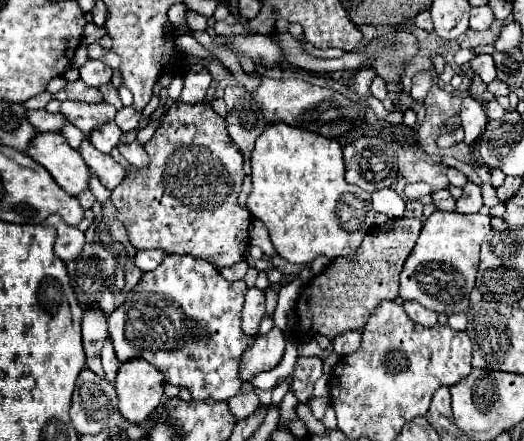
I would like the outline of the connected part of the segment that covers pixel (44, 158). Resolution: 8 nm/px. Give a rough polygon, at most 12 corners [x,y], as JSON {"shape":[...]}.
{"shape":[[38,133],[26,155],[66,193],[88,189],[90,171],[62,133]]}

